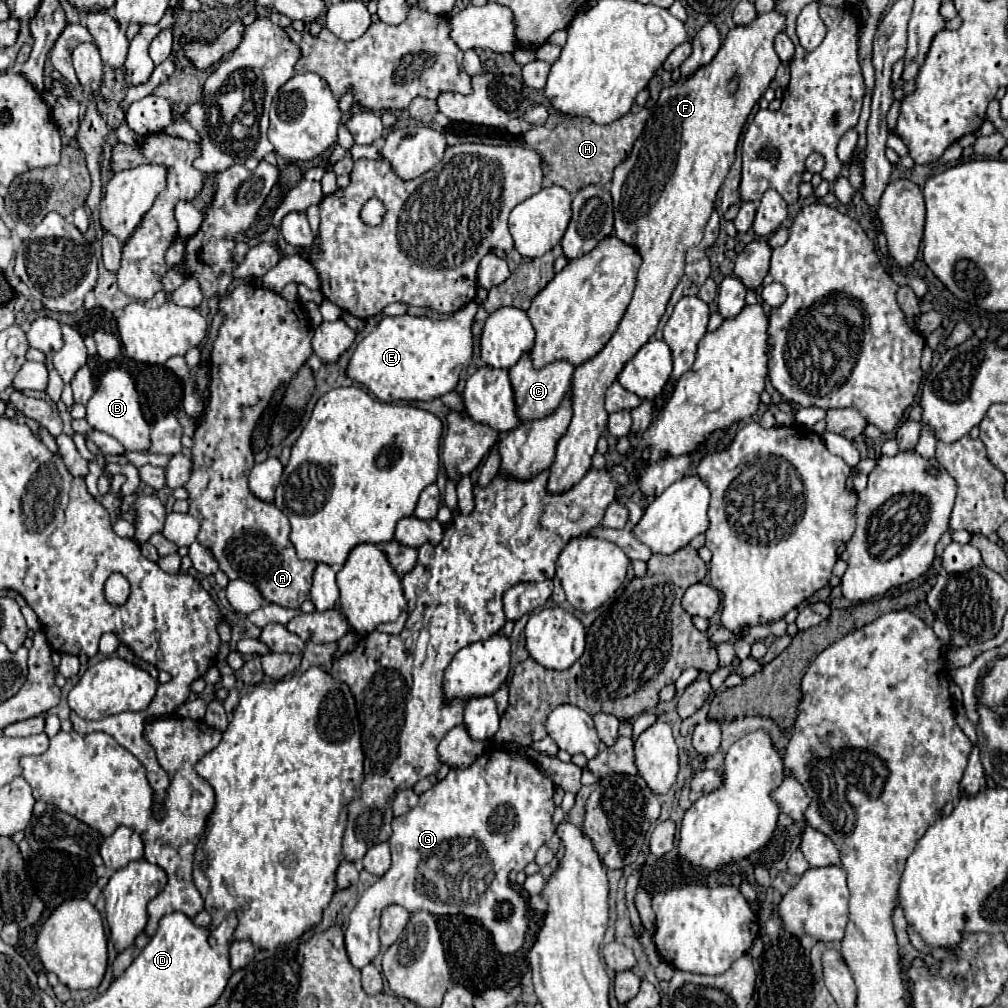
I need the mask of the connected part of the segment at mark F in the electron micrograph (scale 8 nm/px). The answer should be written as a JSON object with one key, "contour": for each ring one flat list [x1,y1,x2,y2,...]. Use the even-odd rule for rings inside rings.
{"contour":[[776,11,758,15,750,25,736,27,726,35,726,41,722,49,716,53,710,65,700,67,692,77,686,81,678,81,672,87,666,87,660,91,660,97,656,101,656,107,652,111,650,121,646,123,646,129,634,143,634,149,618,169,614,169,614,179,610,183,610,195,614,201,614,235,630,245,640,257,642,265,638,269,638,279,634,287,632,301,614,331,612,339,606,343,606,347,592,357,590,361,578,365,572,375,570,385,570,397,572,397,572,421,568,425,568,431,560,437,556,445,556,457,550,465,550,477,546,491,552,495,570,491,590,469,592,469,592,455,596,453,596,443,600,435,606,429,608,413,604,409,604,393,606,389,616,381,618,373,624,369,624,365,638,353,638,349,654,335,654,329,658,327,660,317,666,311,666,303,674,291,674,285,678,285,682,273,684,273,684,257,690,247,700,245,704,237,706,221,710,219,710,213,714,211,716,191,720,189,726,173,730,171,730,165,736,157,736,143,742,133,742,127,754,107,754,103,764,95,770,81,776,75,776,69,780,65,780,57,774,51,774,37,784,31,782,15],[738,73,740,85,734,95,728,91,730,77]]}

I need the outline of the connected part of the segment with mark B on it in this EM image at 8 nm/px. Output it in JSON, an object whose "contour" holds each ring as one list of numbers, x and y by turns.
{"contour":[[110,369,104,373,104,377,100,379,100,385,98,385,96,393,92,395,92,399,88,401,86,409,88,409,88,415,86,415,88,423,96,431,108,433,114,439,118,439,124,445,126,453,132,453,132,451,146,453,150,449,150,427,142,417,134,383,124,369]]}

